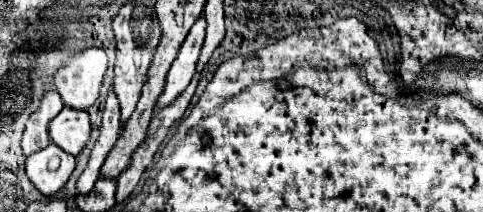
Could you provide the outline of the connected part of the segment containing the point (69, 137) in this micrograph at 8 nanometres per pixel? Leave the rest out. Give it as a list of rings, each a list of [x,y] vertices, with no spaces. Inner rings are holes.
[[[63,108],[49,124],[51,142],[71,156],[77,156],[85,148],[85,144],[89,142],[89,134],[89,114],[81,110]]]

